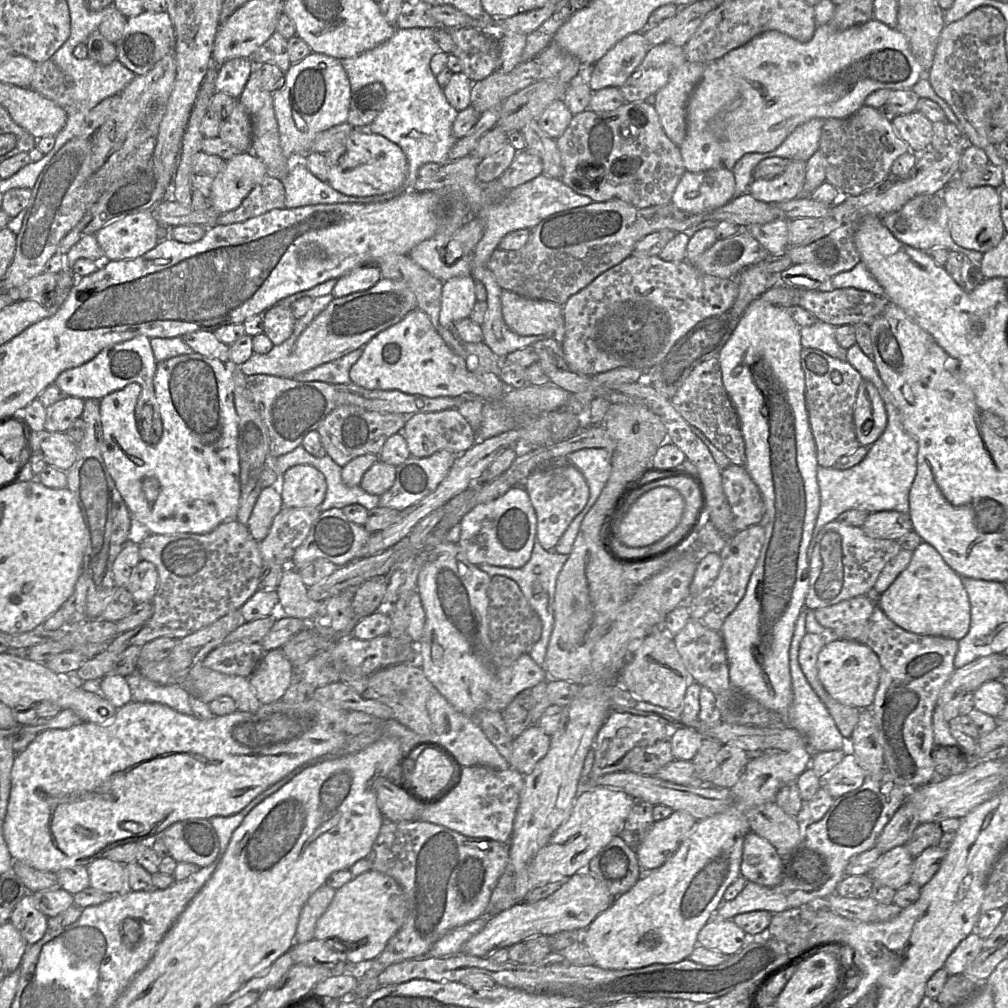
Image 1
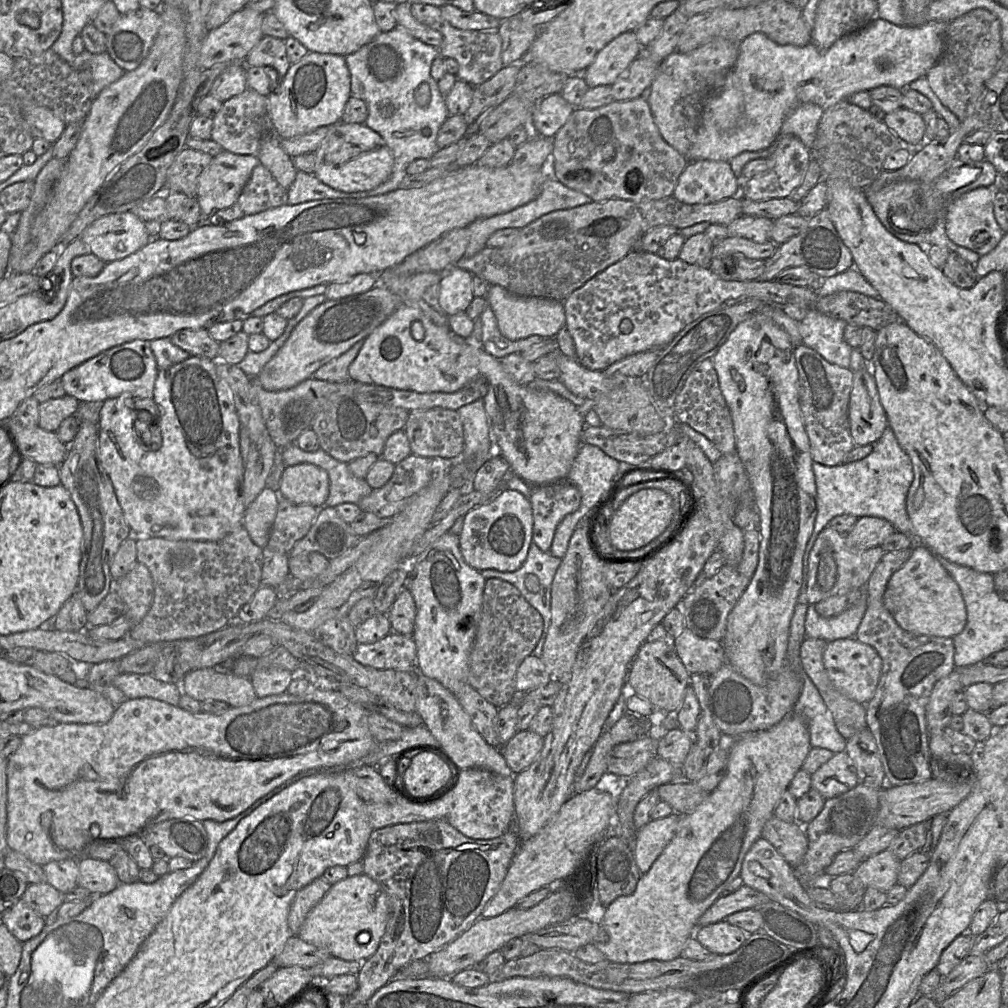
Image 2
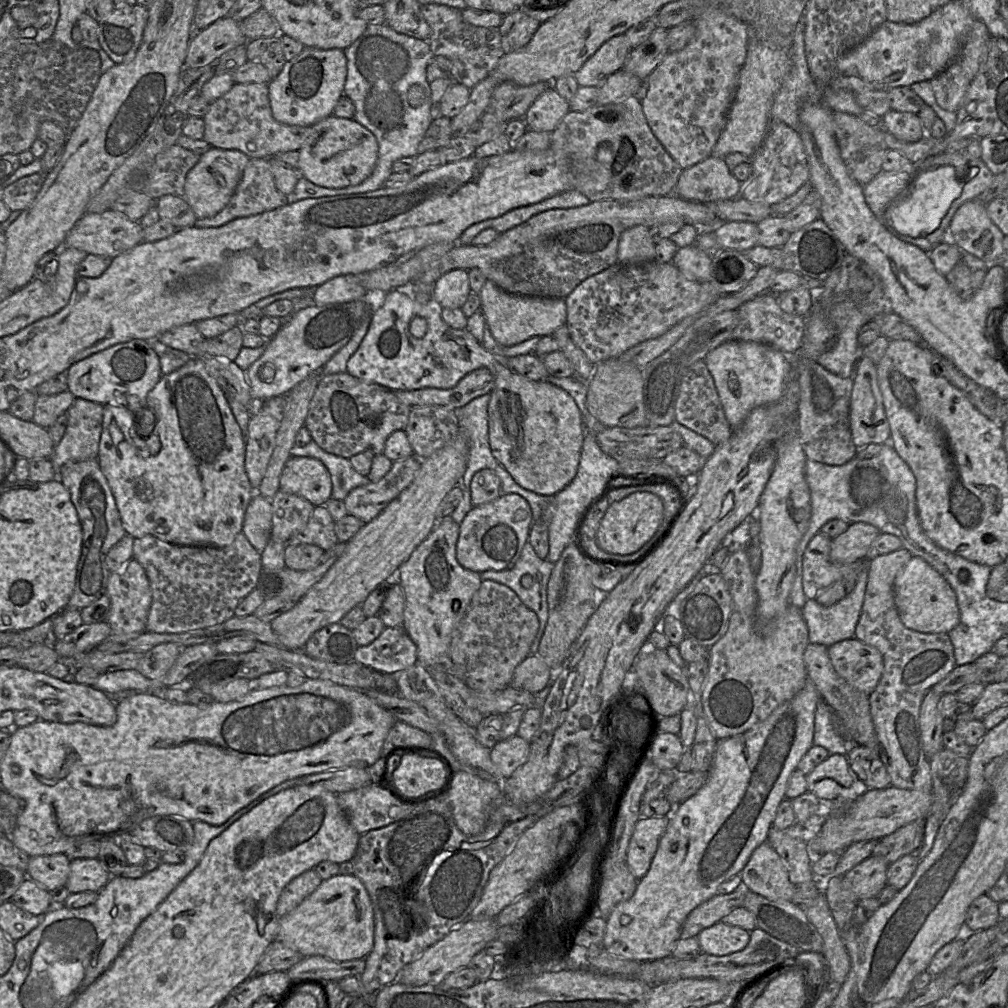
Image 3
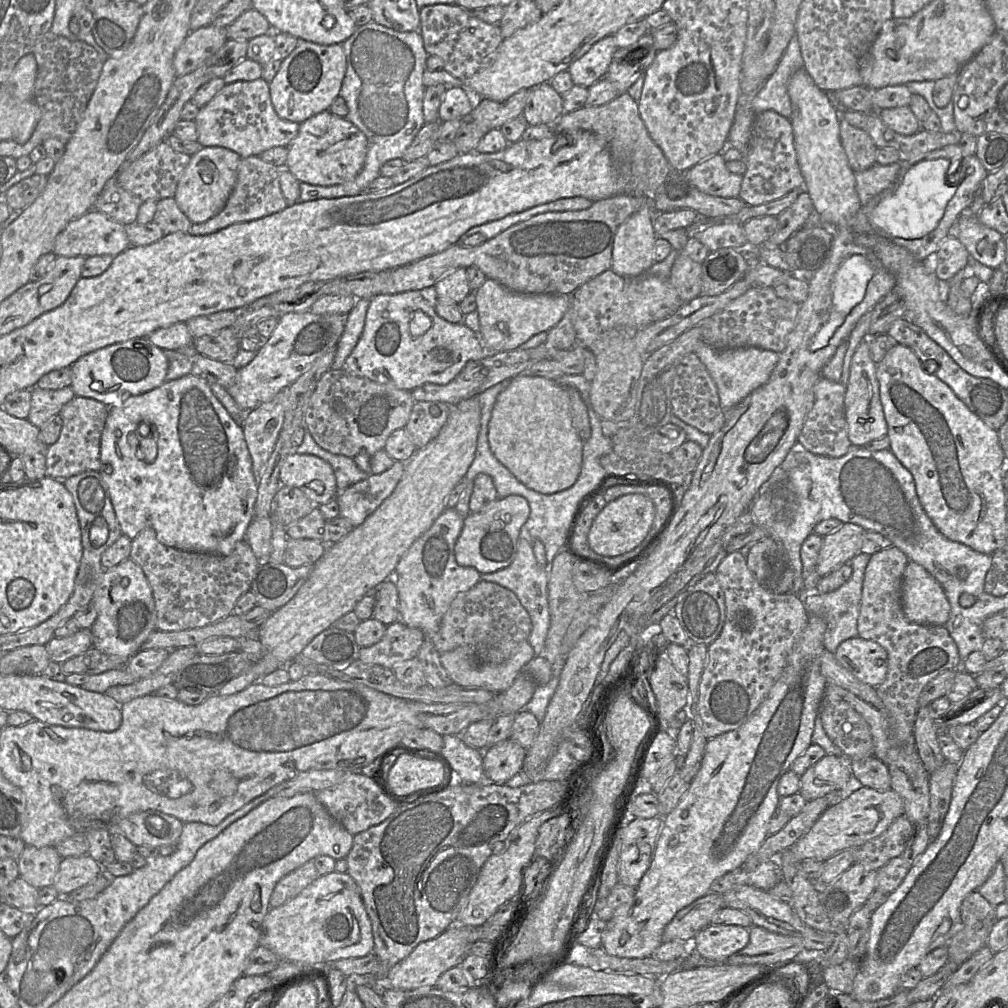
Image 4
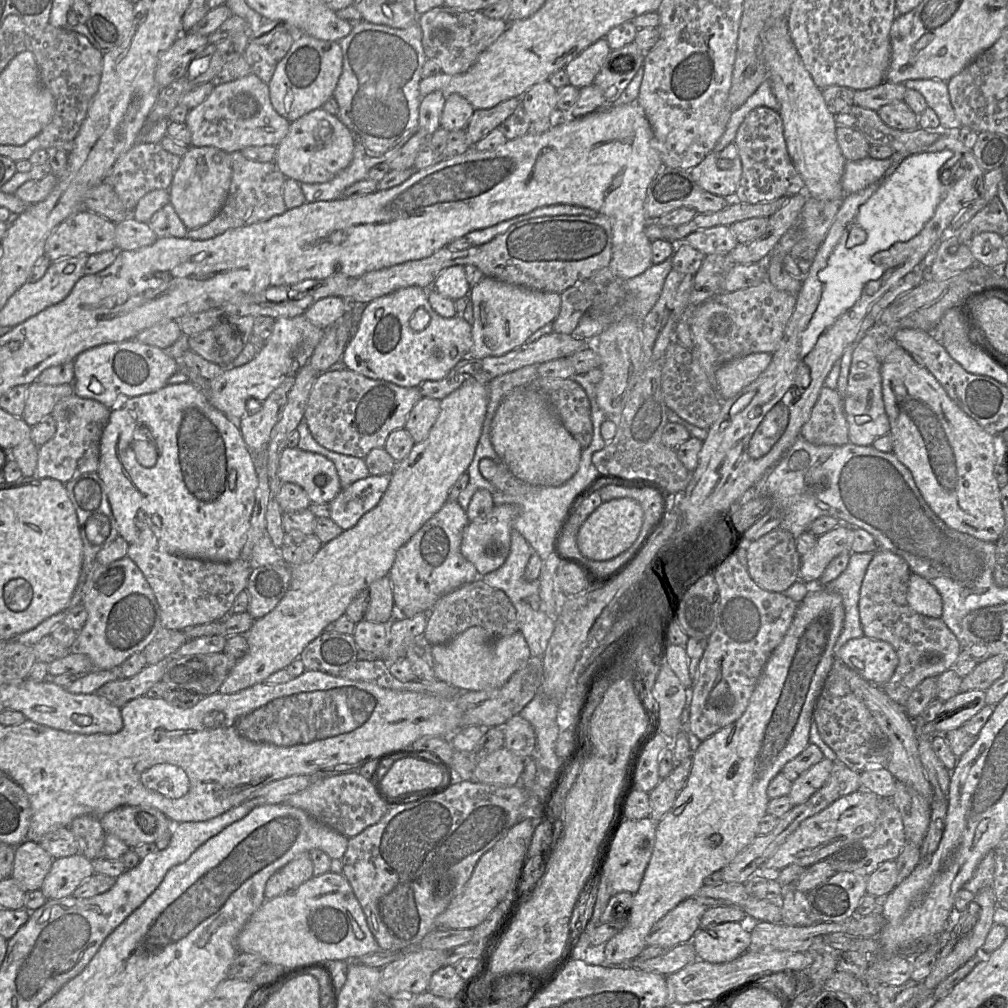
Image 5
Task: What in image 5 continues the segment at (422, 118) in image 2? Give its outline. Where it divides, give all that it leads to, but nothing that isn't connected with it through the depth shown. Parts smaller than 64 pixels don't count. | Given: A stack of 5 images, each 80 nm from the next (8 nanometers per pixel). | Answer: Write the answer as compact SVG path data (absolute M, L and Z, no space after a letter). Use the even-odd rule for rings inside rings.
M363 21L354 26L339 43L343 54L343 67L333 98L338 104L336 116L352 134L353 158L346 168L328 182L300 183L308 203L339 199L347 187L366 180L372 167L386 162L419 130L419 106L422 100L419 83L422 79L422 67L427 59L422 46L422 29L419 22L416 21L404 29L397 29Z

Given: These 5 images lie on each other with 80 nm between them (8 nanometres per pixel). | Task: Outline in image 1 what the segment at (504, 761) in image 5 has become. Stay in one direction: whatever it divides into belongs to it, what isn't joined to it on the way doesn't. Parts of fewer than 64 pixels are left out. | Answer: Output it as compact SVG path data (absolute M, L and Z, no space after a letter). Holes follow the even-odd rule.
M532 724L514 739L510 768L523 776L532 773L536 764L547 754L550 736L539 726Z

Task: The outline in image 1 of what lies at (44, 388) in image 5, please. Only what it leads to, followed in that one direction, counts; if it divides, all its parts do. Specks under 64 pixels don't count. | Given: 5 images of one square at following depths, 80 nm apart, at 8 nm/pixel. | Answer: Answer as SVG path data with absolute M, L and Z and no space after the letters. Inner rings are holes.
M67 396L46 408L45 430L65 433L82 416L85 399Z

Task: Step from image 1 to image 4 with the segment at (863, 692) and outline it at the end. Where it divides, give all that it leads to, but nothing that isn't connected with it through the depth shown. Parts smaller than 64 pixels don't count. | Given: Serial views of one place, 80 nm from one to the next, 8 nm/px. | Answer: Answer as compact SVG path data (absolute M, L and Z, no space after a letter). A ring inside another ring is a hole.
M856 636L843 641L834 652L837 661L861 682L877 688L888 671L888 654L880 644Z

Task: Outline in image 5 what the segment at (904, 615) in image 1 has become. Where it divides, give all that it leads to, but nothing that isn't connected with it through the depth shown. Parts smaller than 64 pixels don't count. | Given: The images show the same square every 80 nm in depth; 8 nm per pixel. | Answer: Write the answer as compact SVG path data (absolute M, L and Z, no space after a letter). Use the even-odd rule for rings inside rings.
M918 574L910 575L907 601L918 614L931 618L940 618L942 615L943 602L939 592Z

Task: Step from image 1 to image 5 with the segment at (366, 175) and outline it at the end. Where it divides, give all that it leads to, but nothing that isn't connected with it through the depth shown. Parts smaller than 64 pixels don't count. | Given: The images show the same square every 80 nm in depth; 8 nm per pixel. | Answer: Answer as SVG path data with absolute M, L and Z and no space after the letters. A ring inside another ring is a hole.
M321 107L290 123L287 135L277 146L274 163L286 178L298 183L325 183L350 164L353 152L354 140L350 130L336 115Z

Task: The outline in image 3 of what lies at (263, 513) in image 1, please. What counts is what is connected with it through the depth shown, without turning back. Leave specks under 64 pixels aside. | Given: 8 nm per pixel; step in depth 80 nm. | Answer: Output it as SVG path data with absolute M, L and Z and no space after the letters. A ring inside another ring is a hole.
M254 491L244 516L242 532L260 553L271 539L272 500Z

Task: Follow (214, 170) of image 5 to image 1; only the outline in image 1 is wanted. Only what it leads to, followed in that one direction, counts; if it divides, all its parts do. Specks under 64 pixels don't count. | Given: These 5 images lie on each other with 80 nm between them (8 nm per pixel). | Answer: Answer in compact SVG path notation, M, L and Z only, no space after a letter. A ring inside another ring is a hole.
M251 151L233 156L226 161L224 169L215 177L208 199L209 204L219 214L238 208L267 174L264 162Z

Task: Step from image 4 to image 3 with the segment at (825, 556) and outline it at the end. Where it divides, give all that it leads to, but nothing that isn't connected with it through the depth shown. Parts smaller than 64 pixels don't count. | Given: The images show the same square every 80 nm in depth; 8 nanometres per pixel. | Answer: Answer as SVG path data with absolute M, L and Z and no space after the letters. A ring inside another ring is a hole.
M865 522L850 524L846 531L832 538L830 559L836 564L850 564L867 558L874 539L881 533L875 526Z

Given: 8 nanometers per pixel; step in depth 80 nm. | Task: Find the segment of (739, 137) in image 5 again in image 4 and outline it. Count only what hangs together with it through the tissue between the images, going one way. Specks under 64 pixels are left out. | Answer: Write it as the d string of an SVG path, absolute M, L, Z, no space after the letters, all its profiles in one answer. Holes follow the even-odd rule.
M764 110L756 113L749 150L743 160L746 163L746 172L738 198L746 205L759 206L780 199L794 189L804 187L791 122L775 111Z

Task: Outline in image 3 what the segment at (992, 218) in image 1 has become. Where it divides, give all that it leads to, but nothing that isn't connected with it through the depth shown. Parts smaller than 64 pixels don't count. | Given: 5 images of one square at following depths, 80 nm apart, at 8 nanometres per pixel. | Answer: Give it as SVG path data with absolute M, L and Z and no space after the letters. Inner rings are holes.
M979 199L963 203L954 214L949 231L958 247L983 260L990 269L1004 253L1004 234L988 217L986 206Z

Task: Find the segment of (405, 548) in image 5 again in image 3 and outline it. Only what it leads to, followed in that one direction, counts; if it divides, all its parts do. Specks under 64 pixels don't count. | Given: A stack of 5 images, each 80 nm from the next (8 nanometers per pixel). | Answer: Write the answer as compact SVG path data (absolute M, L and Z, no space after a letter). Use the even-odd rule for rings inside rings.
M450 516L440 518L429 536L399 567L394 578L404 590L403 629L417 646L418 663L425 668L450 668L449 647L453 633L464 618L481 585L478 572L462 567L456 559L460 525Z

